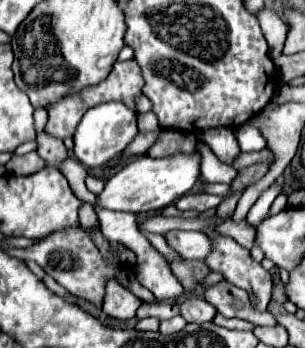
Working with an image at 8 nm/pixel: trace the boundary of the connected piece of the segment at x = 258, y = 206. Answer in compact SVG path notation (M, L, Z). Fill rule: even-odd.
M271 185L267 191L261 193L261 197L255 201L255 205L251 207L251 211L247 213L247 221L253 225L253 227L259 227L267 217L269 217L269 207L273 203L273 199L281 193L281 187L279 185Z

